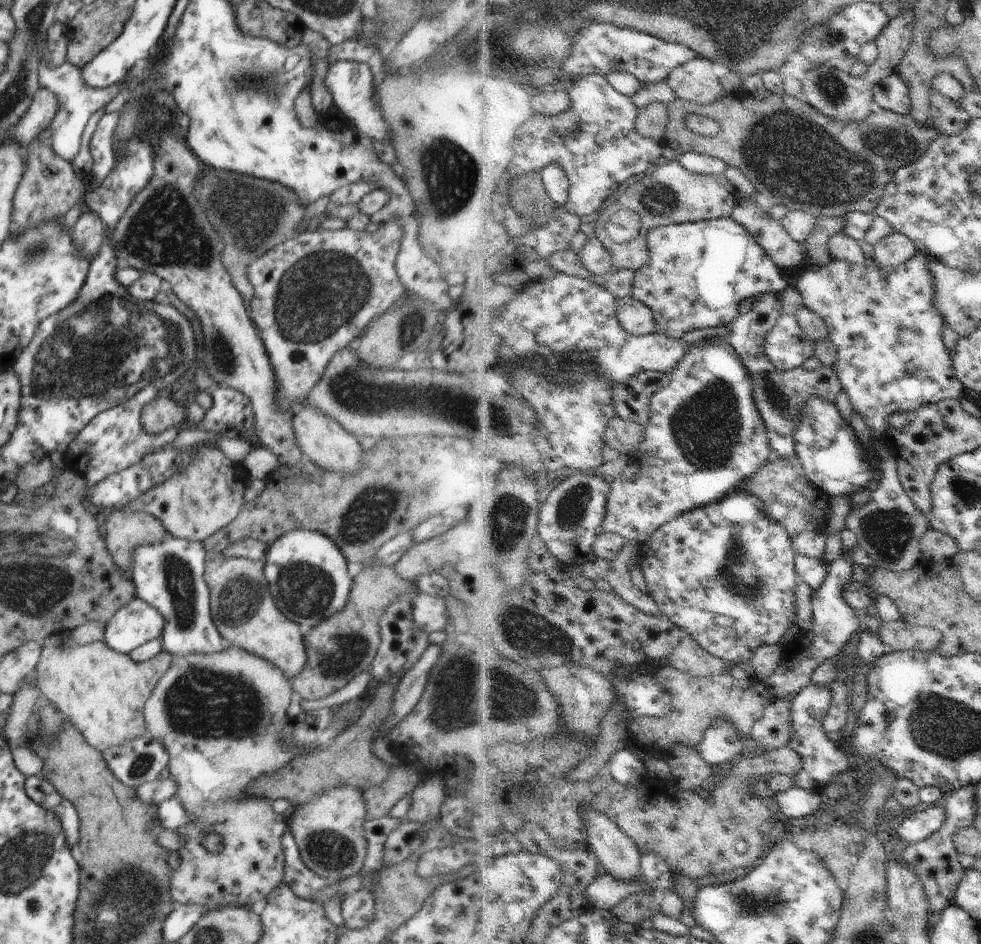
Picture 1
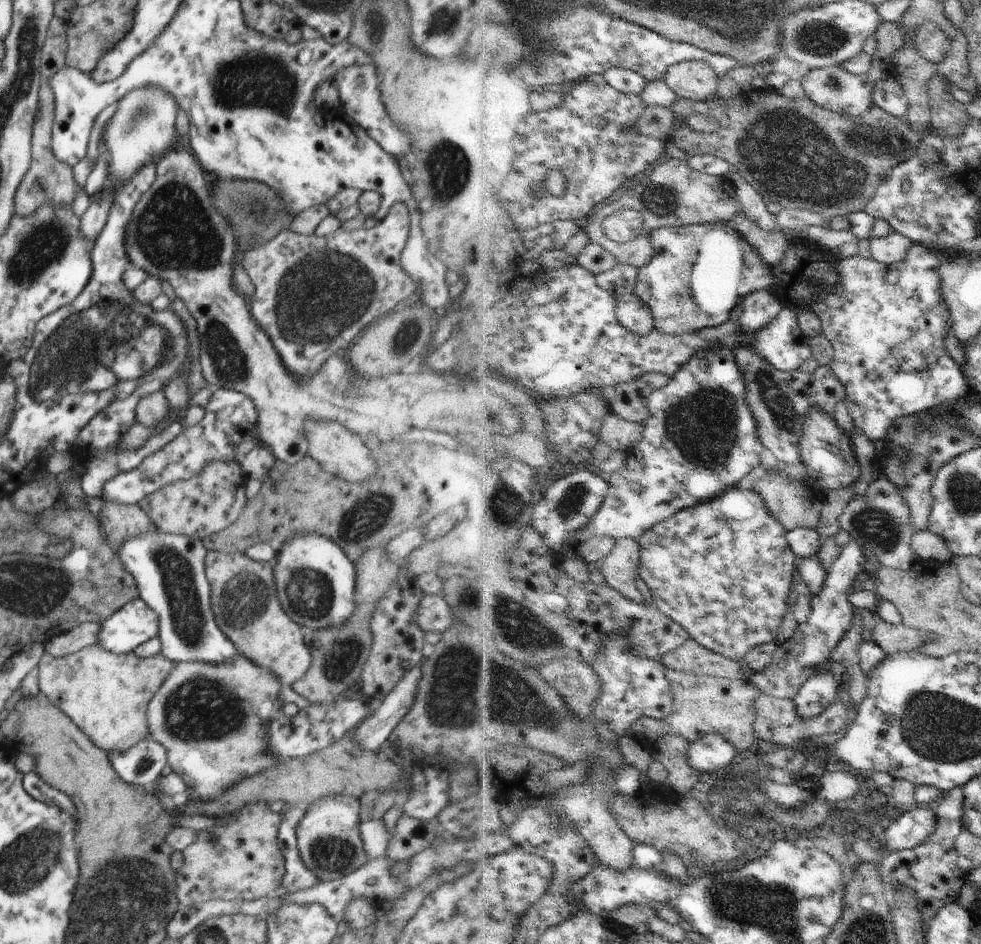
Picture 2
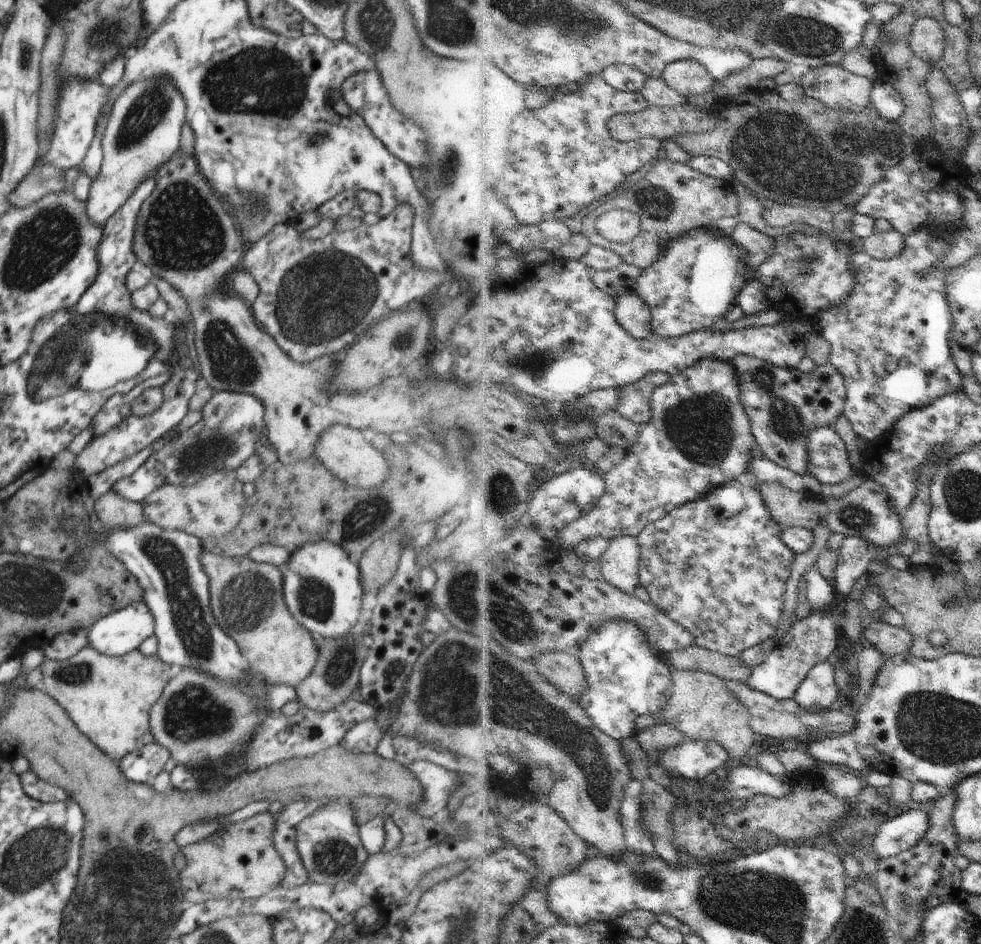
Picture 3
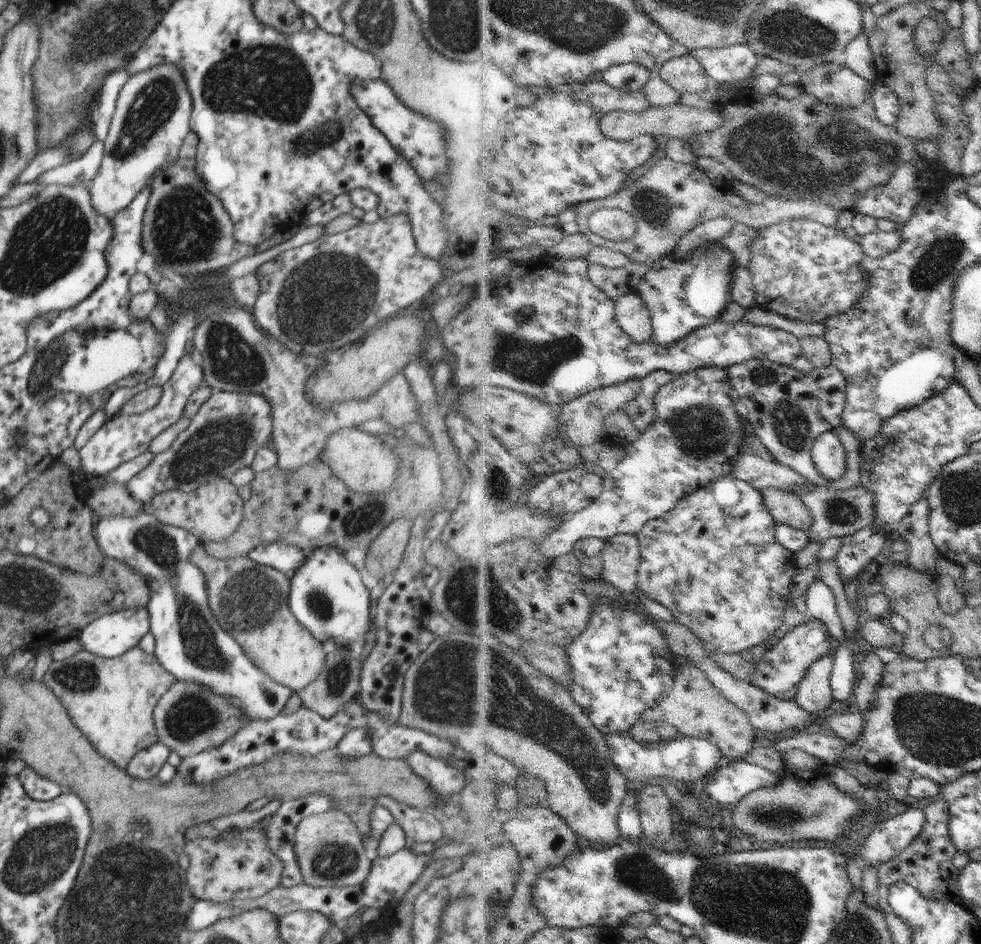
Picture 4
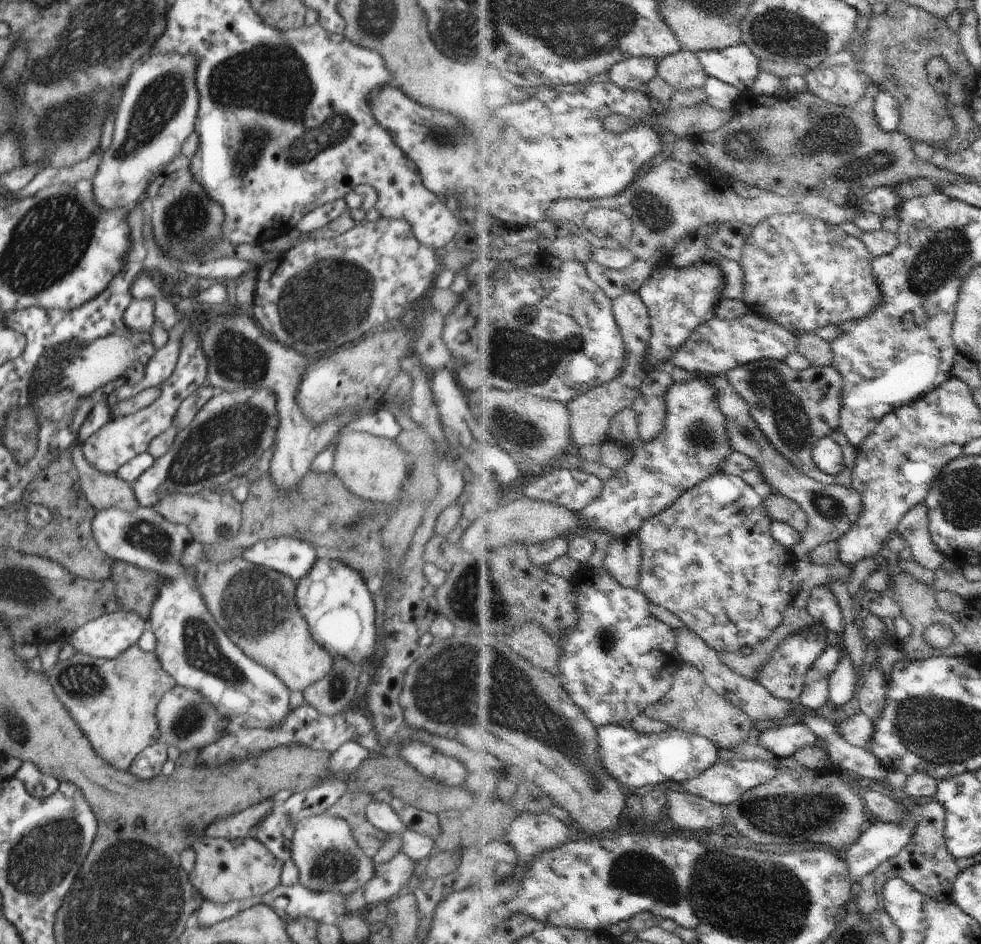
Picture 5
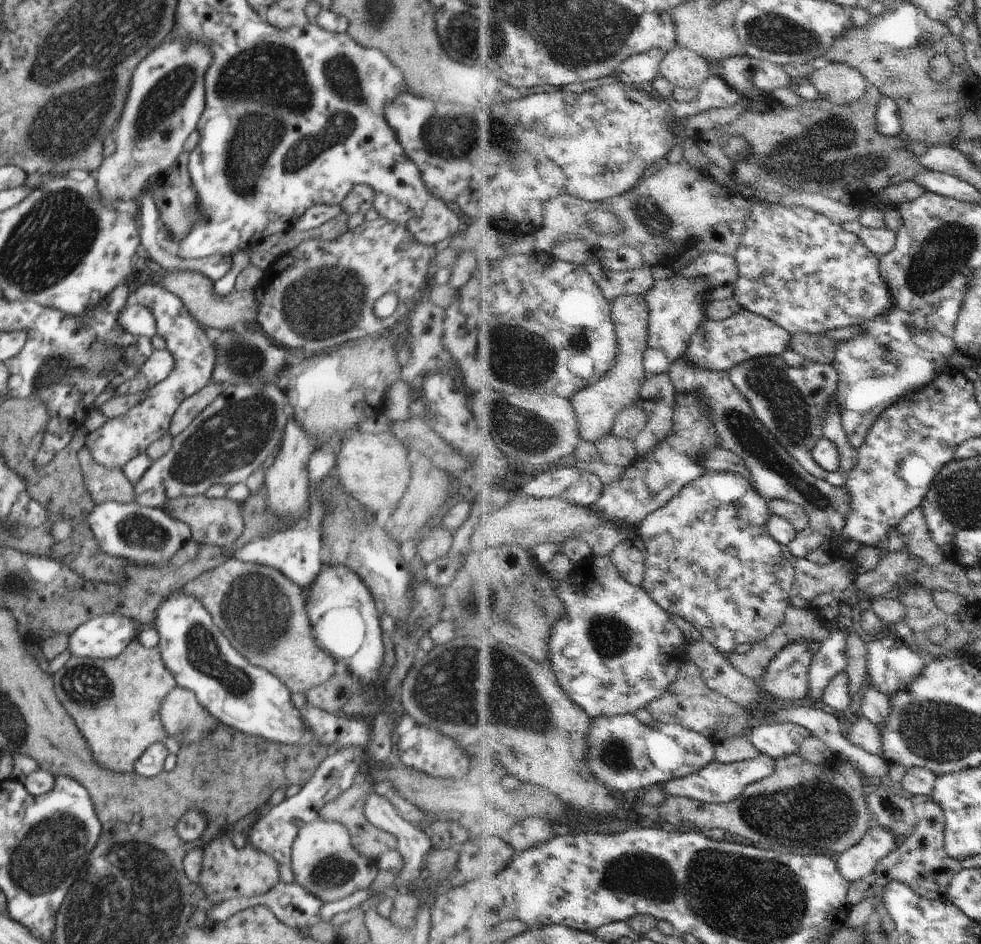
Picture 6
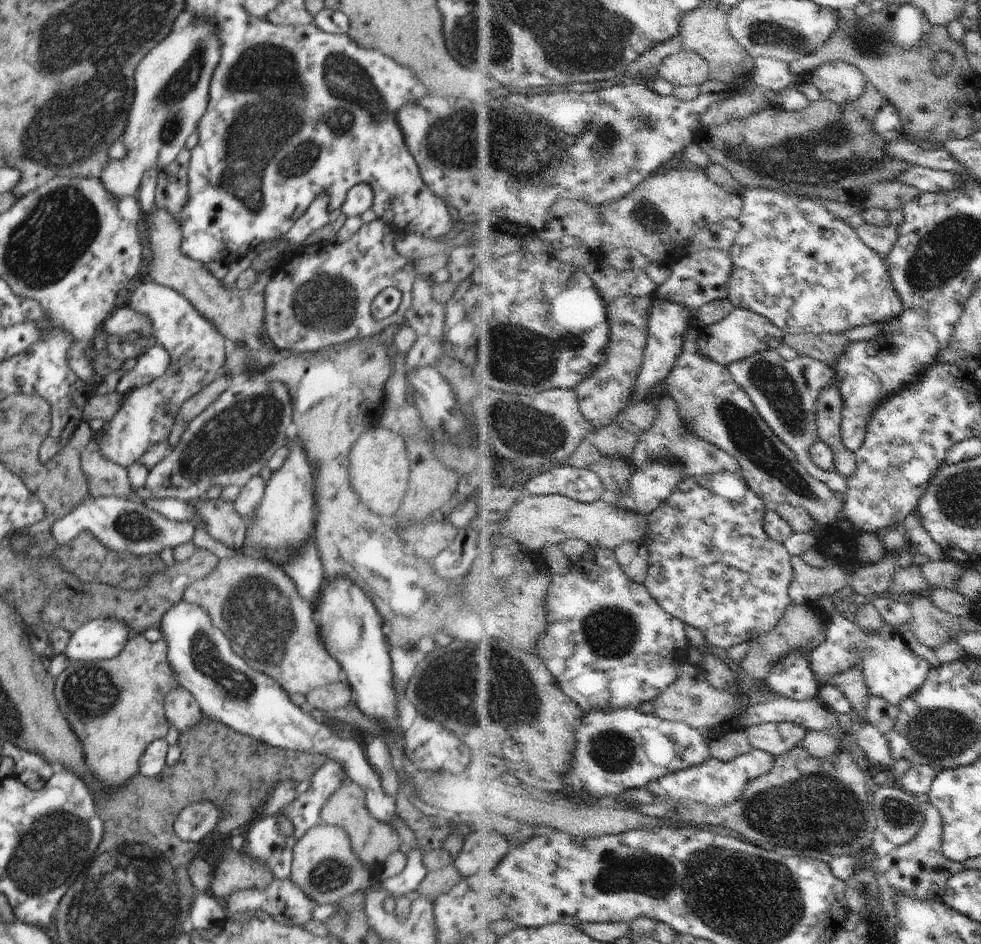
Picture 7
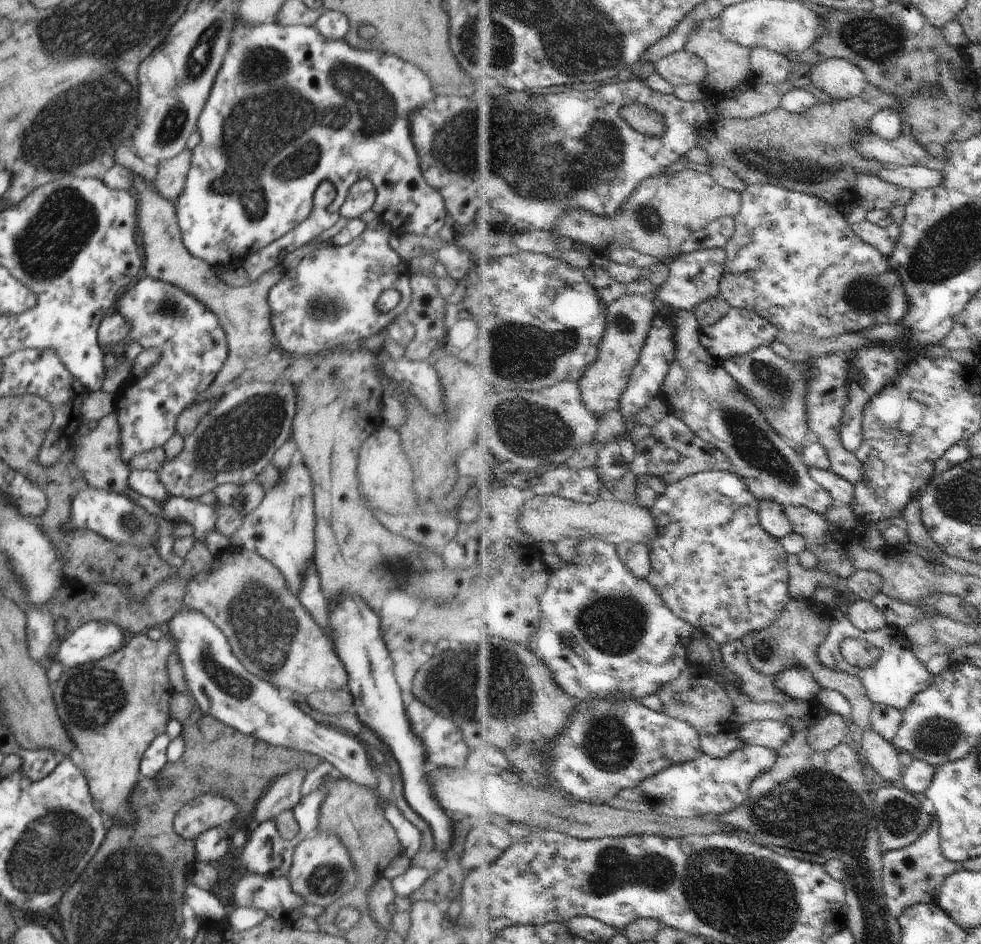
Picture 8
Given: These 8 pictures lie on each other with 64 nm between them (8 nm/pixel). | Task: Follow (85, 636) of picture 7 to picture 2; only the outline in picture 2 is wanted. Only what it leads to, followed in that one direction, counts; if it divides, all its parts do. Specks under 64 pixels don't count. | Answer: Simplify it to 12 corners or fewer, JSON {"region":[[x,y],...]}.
{"region":[[139,597],[98,628],[98,646],[128,654],[158,635]]}

